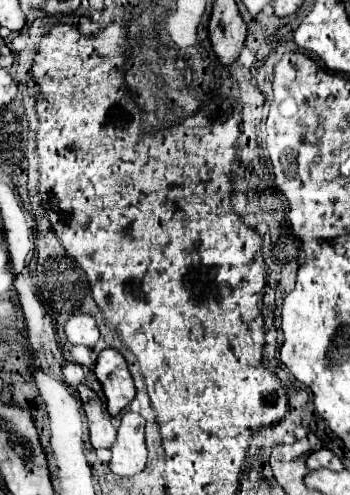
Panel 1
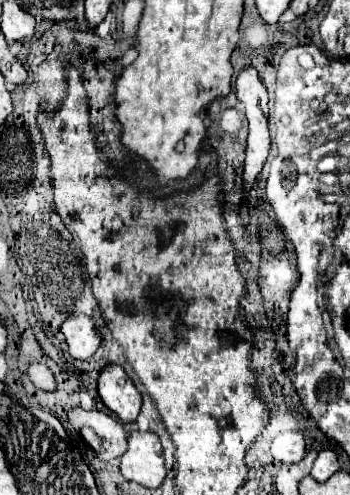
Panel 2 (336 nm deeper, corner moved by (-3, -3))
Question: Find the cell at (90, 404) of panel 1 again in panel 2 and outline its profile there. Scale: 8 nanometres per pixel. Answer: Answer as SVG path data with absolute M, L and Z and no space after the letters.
M82 407L68 411L68 419L98 459L112 461L126 451L126 431L118 419Z

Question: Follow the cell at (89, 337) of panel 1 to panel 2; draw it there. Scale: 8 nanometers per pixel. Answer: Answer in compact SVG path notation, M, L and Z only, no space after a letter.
M86 315L68 317L62 323L62 333L66 337L68 351L74 359L90 359L100 345L100 333L92 319Z

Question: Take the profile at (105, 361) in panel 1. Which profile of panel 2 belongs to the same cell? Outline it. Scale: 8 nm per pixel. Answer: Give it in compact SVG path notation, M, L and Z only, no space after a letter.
M106 365L102 369L98 379L98 395L102 403L122 421L134 421L140 413L142 397L120 365Z

